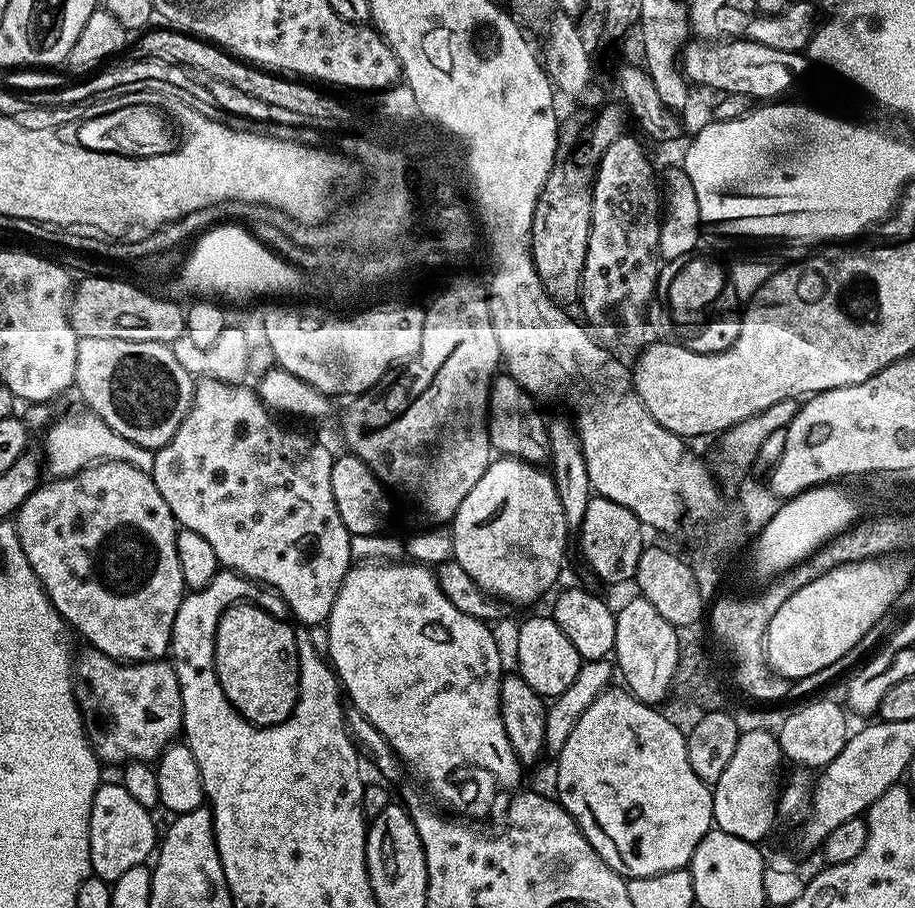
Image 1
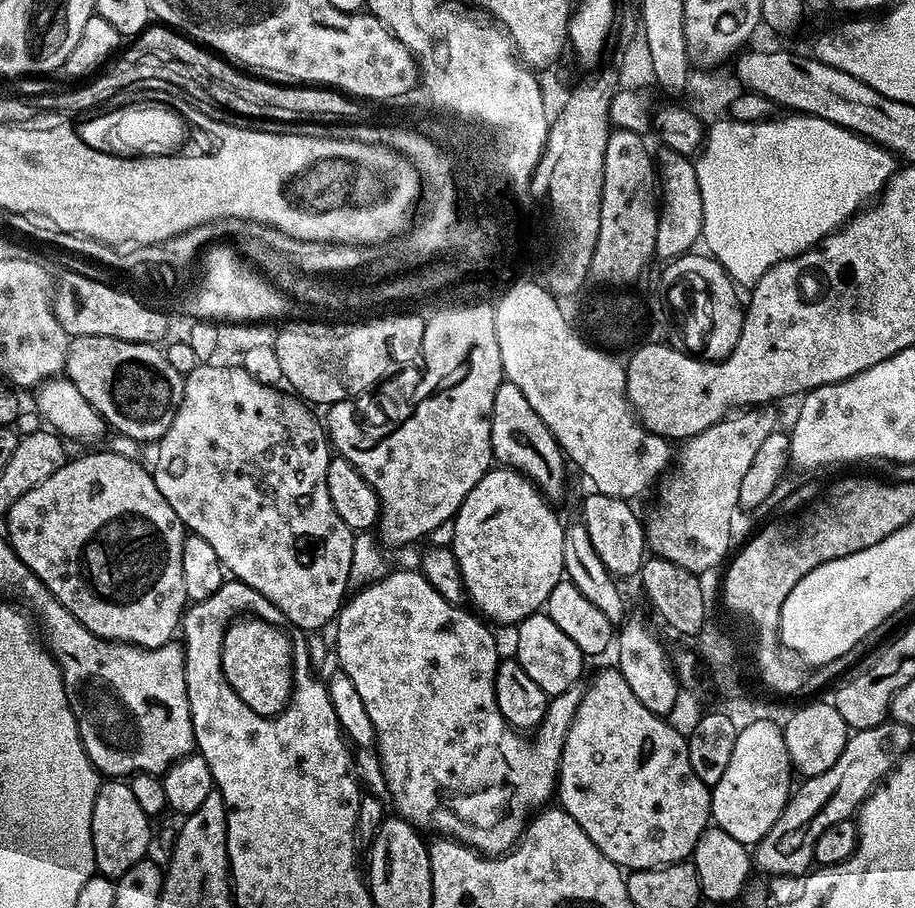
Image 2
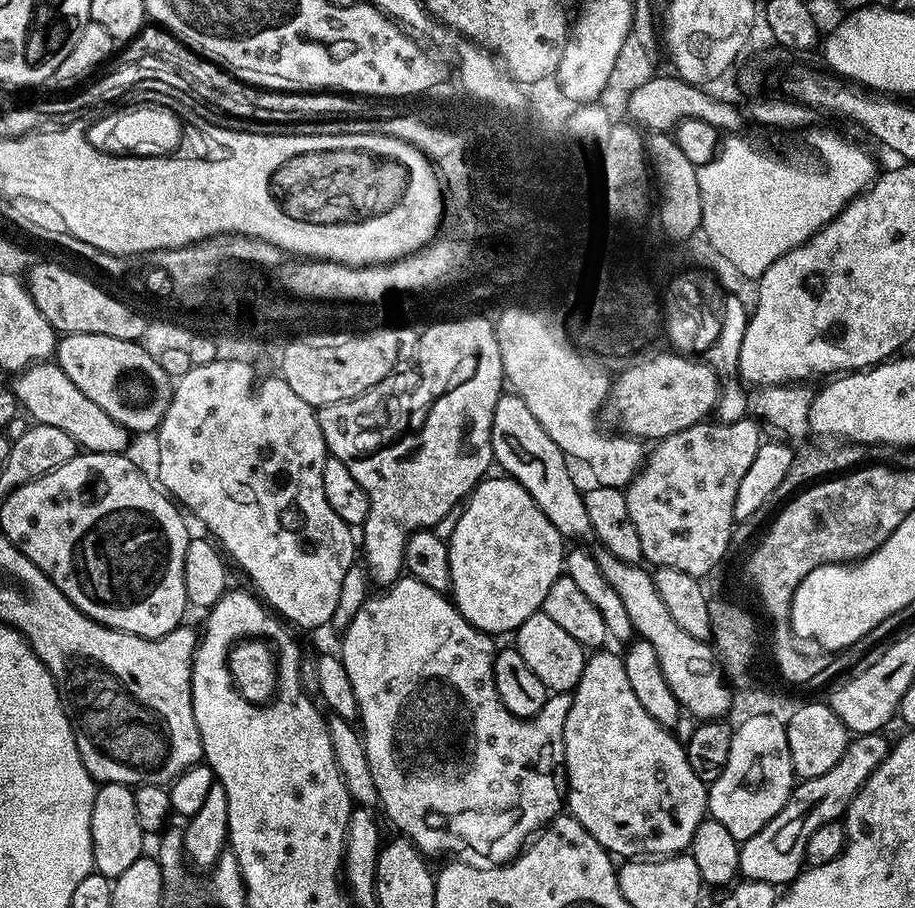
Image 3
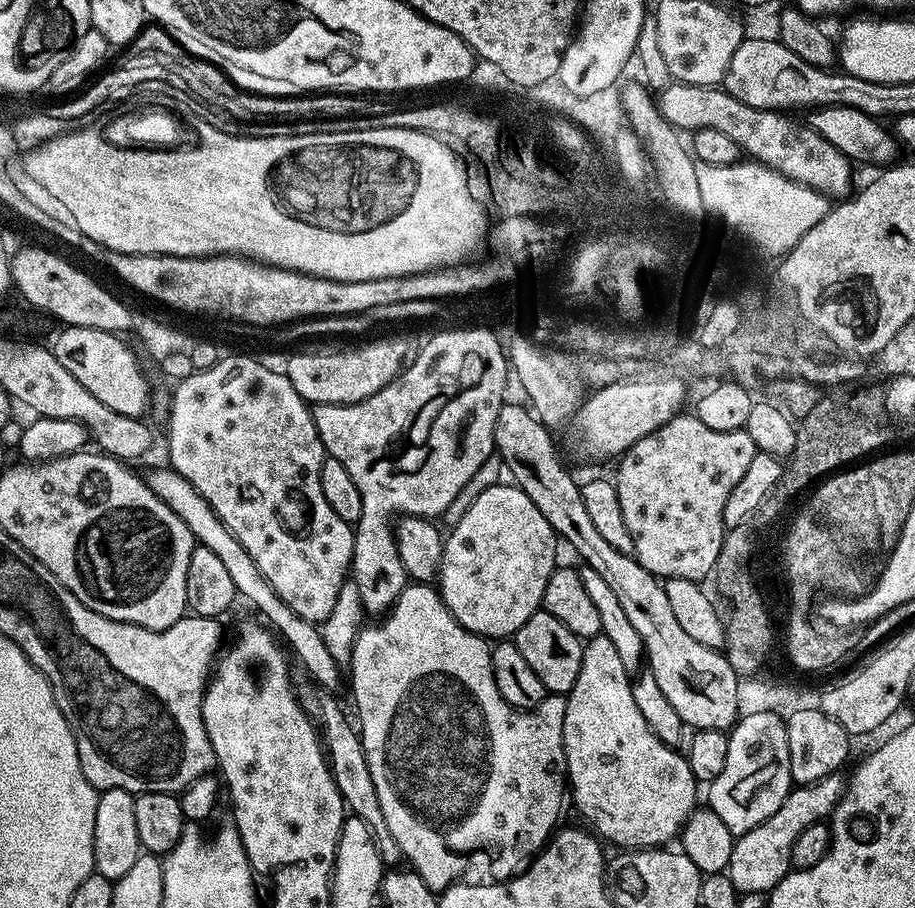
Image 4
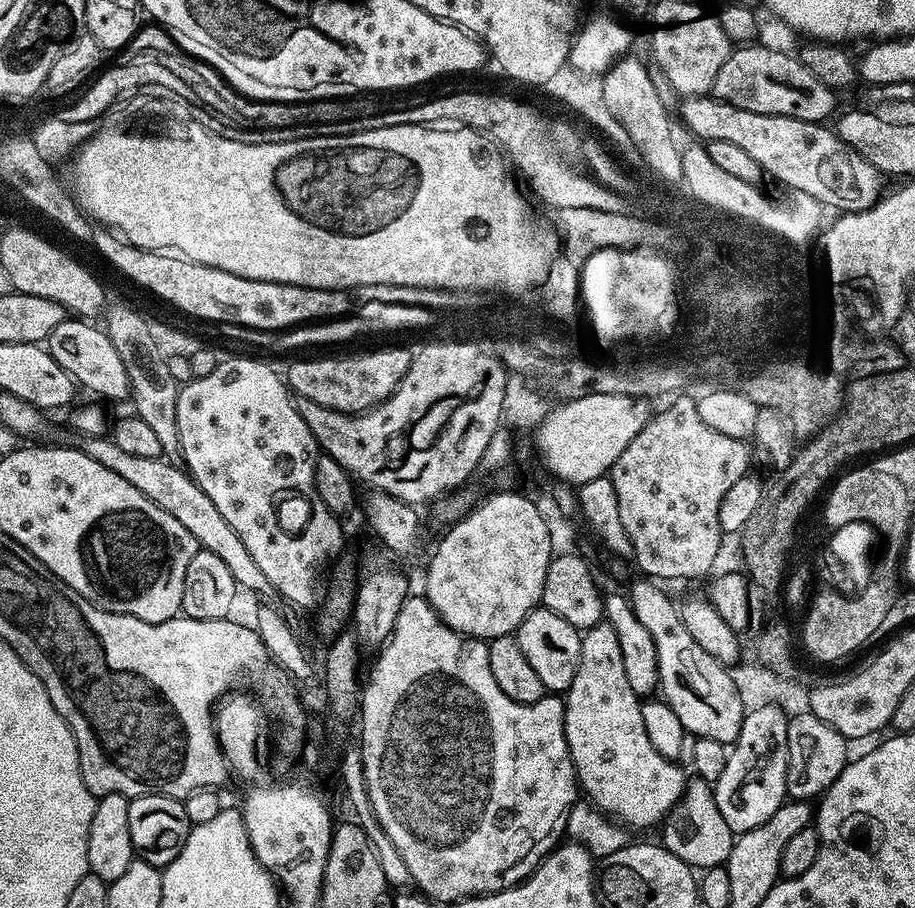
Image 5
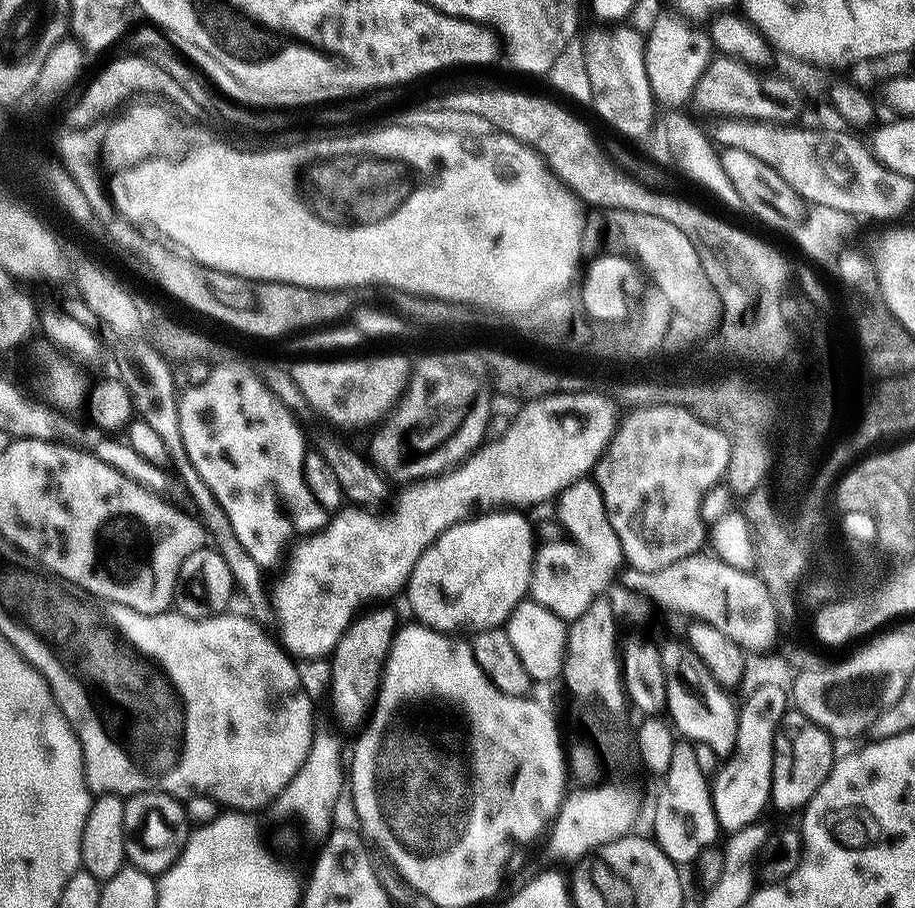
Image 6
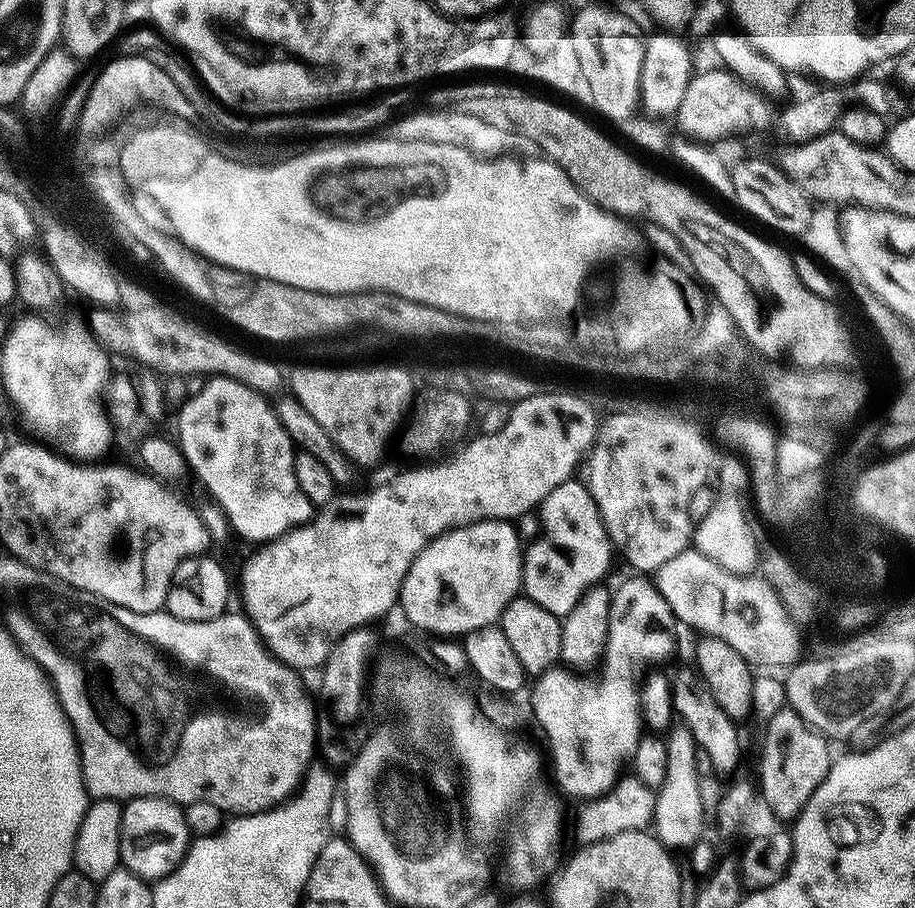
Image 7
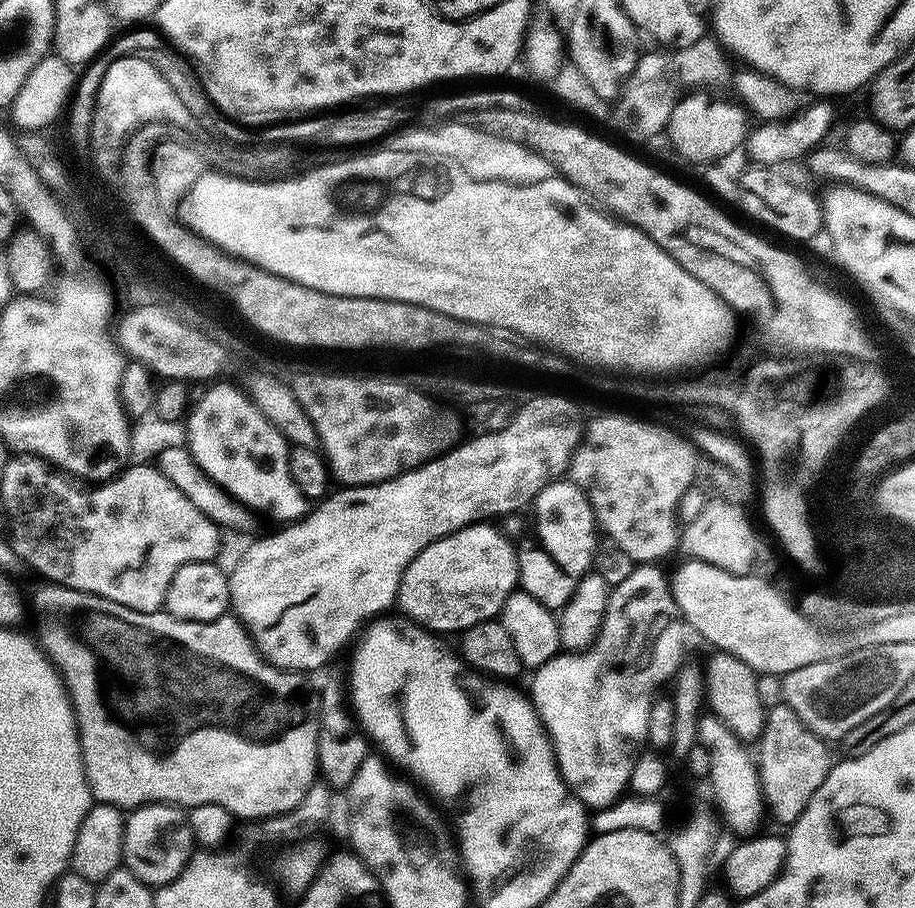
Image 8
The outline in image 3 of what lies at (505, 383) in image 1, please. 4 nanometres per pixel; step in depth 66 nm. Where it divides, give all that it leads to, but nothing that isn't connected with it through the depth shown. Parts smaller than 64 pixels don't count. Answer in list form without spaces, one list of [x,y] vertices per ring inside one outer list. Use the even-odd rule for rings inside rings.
[[[502,394],[498,398],[498,406],[494,406],[494,422],[492,423],[492,459],[499,471],[519,482],[534,498],[538,510],[550,518],[554,530],[568,542],[588,542],[594,533],[590,526],[590,514],[586,514],[584,492],[576,485],[572,472],[568,469],[569,457],[542,430],[538,418],[522,398],[515,394]]]

